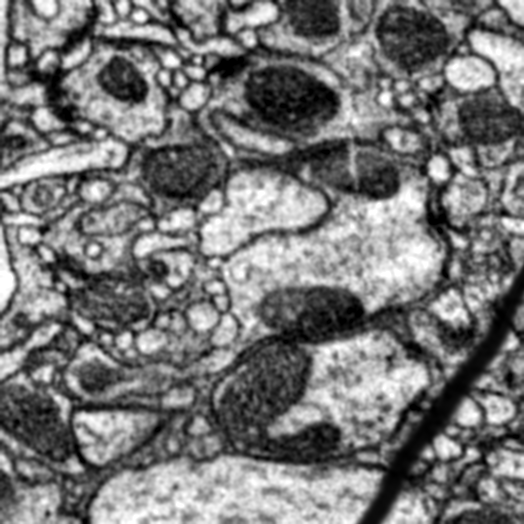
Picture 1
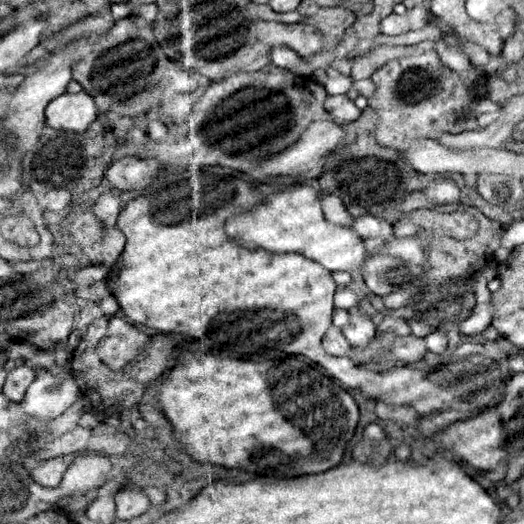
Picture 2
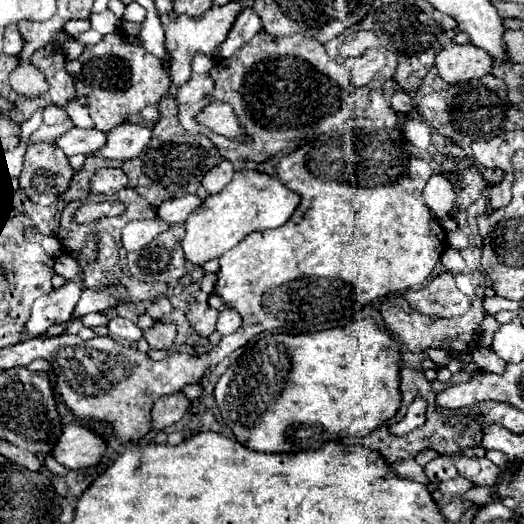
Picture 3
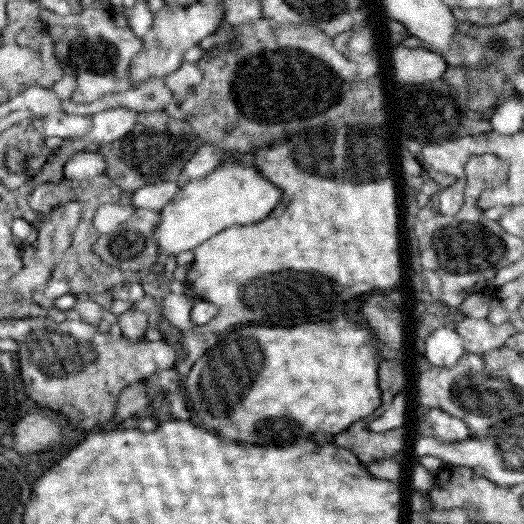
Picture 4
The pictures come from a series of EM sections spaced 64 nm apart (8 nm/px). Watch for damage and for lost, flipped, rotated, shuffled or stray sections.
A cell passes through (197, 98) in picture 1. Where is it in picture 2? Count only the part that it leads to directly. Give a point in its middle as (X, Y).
(341, 107)

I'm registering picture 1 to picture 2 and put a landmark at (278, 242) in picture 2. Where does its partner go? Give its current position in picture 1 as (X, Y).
(275, 224)

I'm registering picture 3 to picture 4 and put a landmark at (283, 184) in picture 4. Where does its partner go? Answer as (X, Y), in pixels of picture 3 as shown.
(299, 191)

